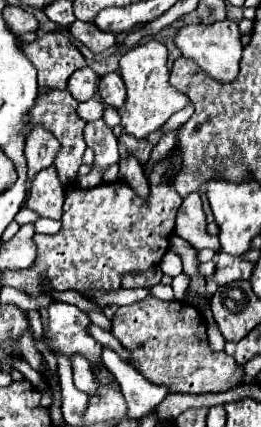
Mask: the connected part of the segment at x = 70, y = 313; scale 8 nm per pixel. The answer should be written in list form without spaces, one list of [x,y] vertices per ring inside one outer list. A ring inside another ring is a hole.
[[[54,302],[48,306],[50,328],[44,332],[46,344],[54,350],[58,348],[64,356],[72,358],[74,354],[82,354],[92,362],[92,370],[96,370],[94,360],[100,360],[102,344],[98,344],[88,332],[86,326],[90,324],[88,316],[78,310],[76,306]]]

